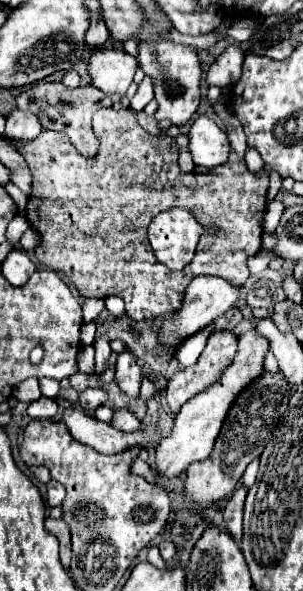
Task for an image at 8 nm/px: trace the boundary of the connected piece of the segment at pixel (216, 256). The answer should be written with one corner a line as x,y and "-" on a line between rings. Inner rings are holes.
104,108
96,114
94,118
94,134
98,138
98,154
88,158
88,156
82,156
74,146
72,142
66,138
66,134
62,132
42,132
34,142
28,142
26,146
18,146
20,154
26,156
26,162
32,170
32,194
30,194
30,202
28,202
28,208
26,208
26,218
30,220
32,228
36,228
40,234
42,234
42,244
36,248
36,258
40,264
44,264
46,268
54,270
54,272
60,272
64,274
80,292
82,298
108,298
108,296
120,296
124,302
126,302
126,312
132,320
150,320
150,318
158,318
158,316
164,316
166,312
178,312
182,302
184,302
184,292
186,292
186,286
190,284
192,278
196,276
220,276
220,278
226,278
228,282
234,282
236,286
242,286
248,276
250,276
250,270
248,270
248,258
252,258
258,250
260,250
260,244
262,244
262,220
264,220
264,212
266,212
266,192
268,192
268,172
262,172
262,174
252,174
248,172
246,164
242,160
236,160
232,158
230,162
218,166
218,168
212,168
210,172
206,174
182,174
180,168
178,168
178,152
174,152
170,148
172,144
172,138
170,136
152,136
148,134
146,130
142,130
138,126
138,122
134,120
134,116
128,112
128,110
112,110
112,108
-
172,208
186,208
190,210
198,222
202,226
212,226
216,224
218,230
220,230
220,236
212,238
212,236
202,236
200,242
198,242
198,252
194,252
194,260
184,268
184,270
168,270
166,266
162,266
156,258
154,258
154,252
150,248
150,242
148,242
148,226
152,222
152,218
164,210
172,210

